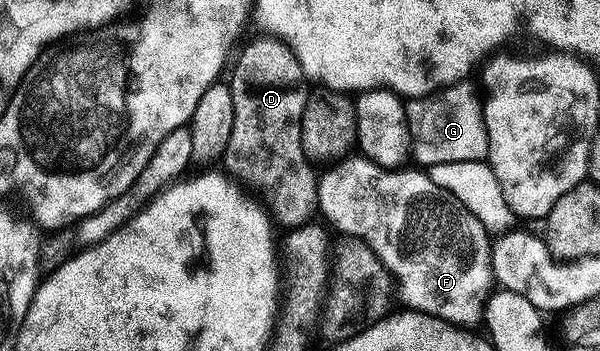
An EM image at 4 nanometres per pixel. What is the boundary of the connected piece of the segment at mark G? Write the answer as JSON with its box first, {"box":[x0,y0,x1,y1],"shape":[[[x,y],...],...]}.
{"box":[406,81,487,167],"shape":[[[466,81],[456,82],[454,86],[445,86],[434,94],[426,94],[424,98],[413,98],[406,103],[407,136],[409,154],[416,158],[420,167],[449,164],[450,162],[482,162],[487,156],[487,133],[483,124],[483,107],[481,98],[467,87]]]}

